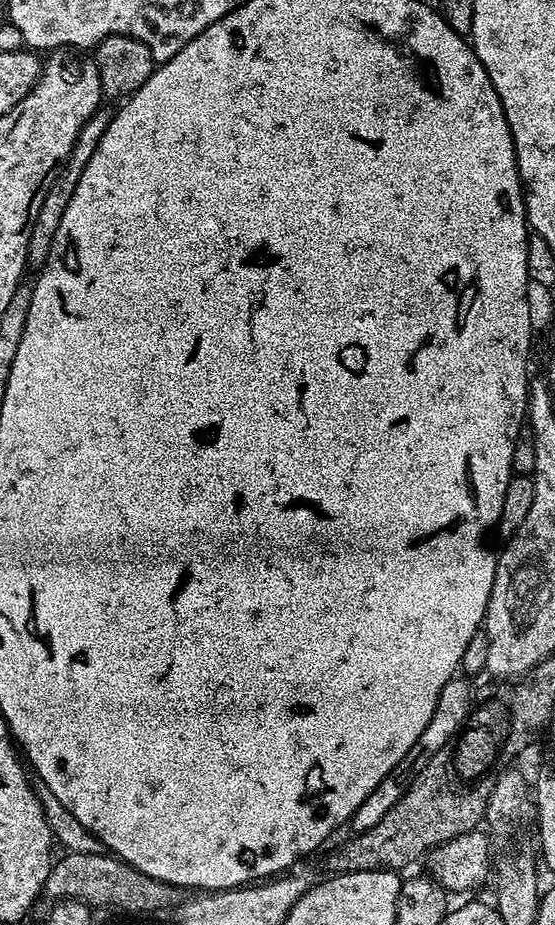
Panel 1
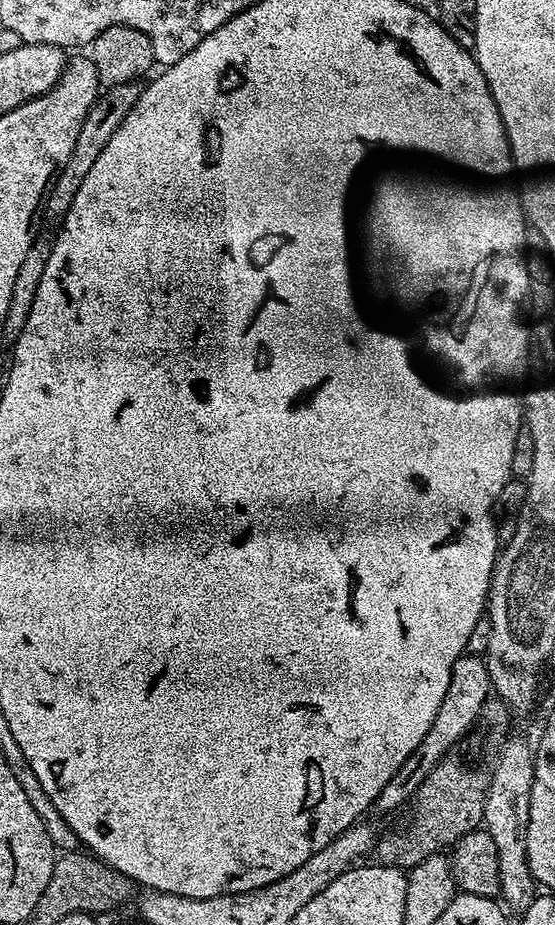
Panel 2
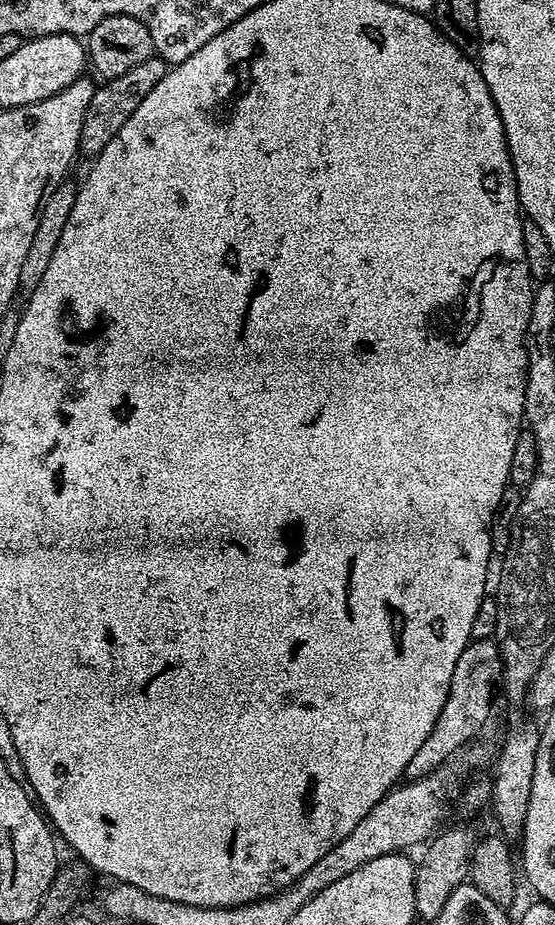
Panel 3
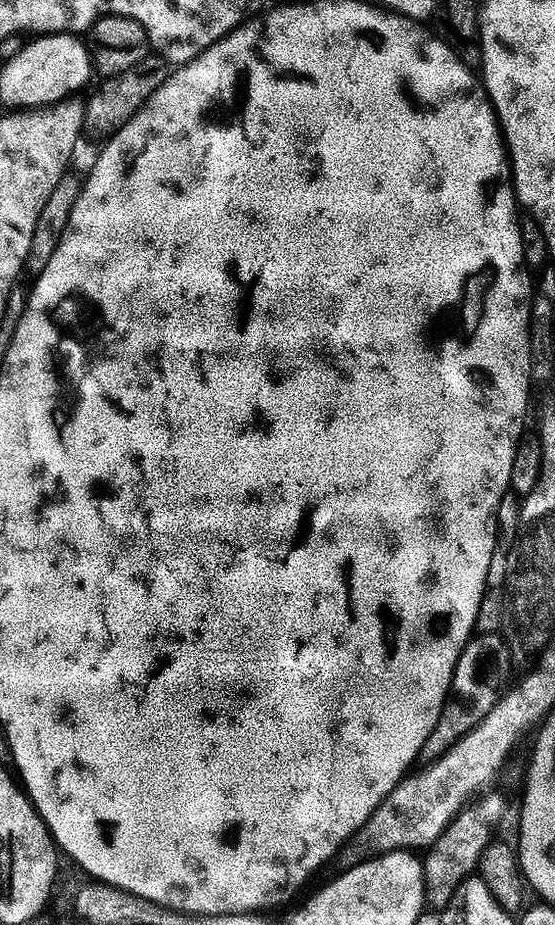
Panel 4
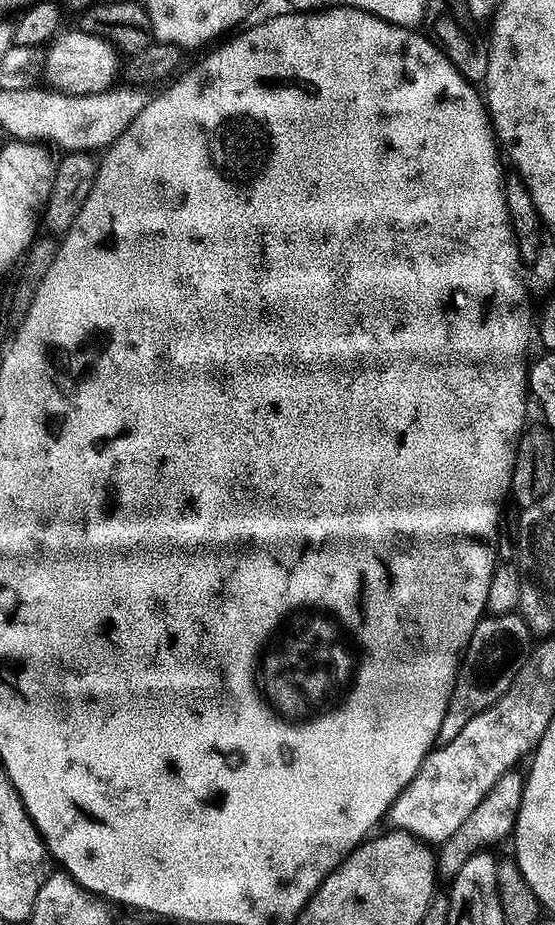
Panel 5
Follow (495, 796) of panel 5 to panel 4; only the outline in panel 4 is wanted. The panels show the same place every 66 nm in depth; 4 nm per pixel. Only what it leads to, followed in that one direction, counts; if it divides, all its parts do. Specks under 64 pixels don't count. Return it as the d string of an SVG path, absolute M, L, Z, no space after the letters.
M492 791L481 793L471 803L465 805L464 809L452 819L450 826L425 851L422 863L425 903L427 905L440 904L439 907L447 907L454 890L465 877L477 869L482 853L489 844L493 843L492 831L499 826L504 818L506 800L502 793Z

